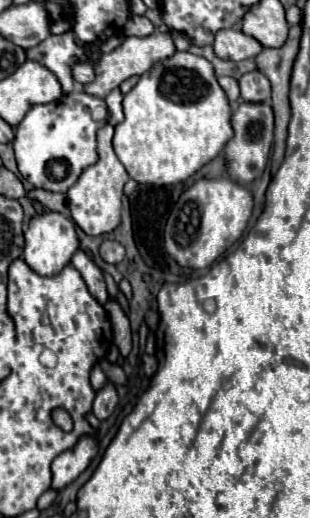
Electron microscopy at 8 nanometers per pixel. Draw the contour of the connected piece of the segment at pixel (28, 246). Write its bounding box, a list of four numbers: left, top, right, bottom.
[23,209,79,277]

